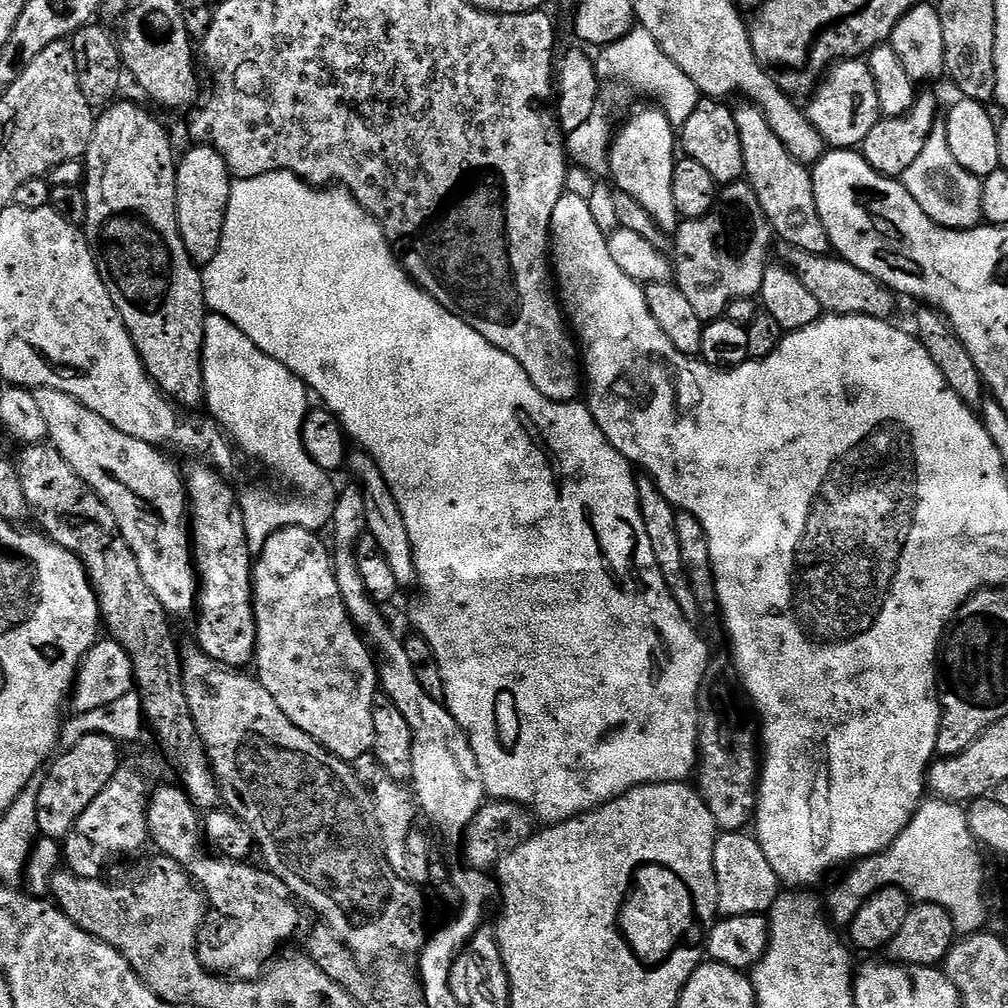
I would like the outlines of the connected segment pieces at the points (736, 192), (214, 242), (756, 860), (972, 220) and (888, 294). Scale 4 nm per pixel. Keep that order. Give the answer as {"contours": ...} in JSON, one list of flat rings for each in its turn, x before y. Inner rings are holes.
{"contours":[[[747,182,723,185,718,200,720,205,702,218,681,219,674,233,674,283,705,322,721,319,730,302,759,297,764,271,770,263,768,251,774,241,766,210,762,210,758,194]],[[196,144,185,156,179,157,176,166,178,230,182,234,186,254,190,254,197,266,210,263,214,254,218,254,233,183,234,177,228,171,222,154,209,144]],[[744,830,717,835,714,846,714,874,718,882,721,917,767,913,782,891,782,882,774,874,766,854,762,854,762,846,755,835]],[[937,122,932,136,925,142,925,148,906,175,906,187,914,202,918,202,926,215,943,228,974,228,982,220,980,185,981,181,977,177,958,166,954,154,950,154,948,149,944,125]],[[784,244,782,250,783,263,804,283,806,290,810,290,814,298,818,298,818,306,825,313,833,316,873,316,887,321,893,319,896,300,898,301,897,293,891,288,885,288,870,274,866,274,866,270,858,270,858,266,840,259,835,254,810,254,789,244]]]}

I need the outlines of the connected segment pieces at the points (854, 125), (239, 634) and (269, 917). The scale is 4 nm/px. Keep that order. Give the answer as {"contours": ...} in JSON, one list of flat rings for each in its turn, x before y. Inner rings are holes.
{"contours":[[[867,59,837,60,824,73,811,93,806,115,810,123,822,134,825,145,832,150,856,150,870,130,882,118,878,106,878,86,870,74]],[[196,462,186,472,190,505,190,535,198,573,198,643,217,664,233,670,251,665,256,655,256,610,252,599,254,553,248,546,238,492,207,463]],[[179,787,160,788,157,792,155,789,151,793,148,801,148,838,153,845,156,843,157,853,170,857,184,867,184,871,192,877,193,884,200,889,207,907,211,911,213,908,222,919,229,920,236,927,222,929,216,936,216,945,200,952,200,963,213,973,227,974,237,980,257,979,265,971,264,963,279,950,280,944,286,943,300,928,301,905,297,897,293,896,292,889,271,870,259,872,252,862,229,860,219,854,209,854,202,839,201,813]]]}

